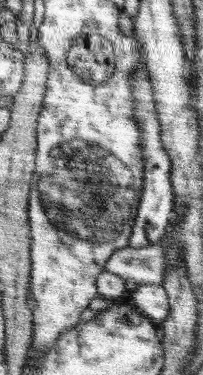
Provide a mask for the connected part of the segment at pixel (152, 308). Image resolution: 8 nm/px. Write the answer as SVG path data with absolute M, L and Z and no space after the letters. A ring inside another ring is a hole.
M140 284L133 291L134 307L145 314L145 318L163 323L170 315L171 303L168 301L167 291L163 285Z

